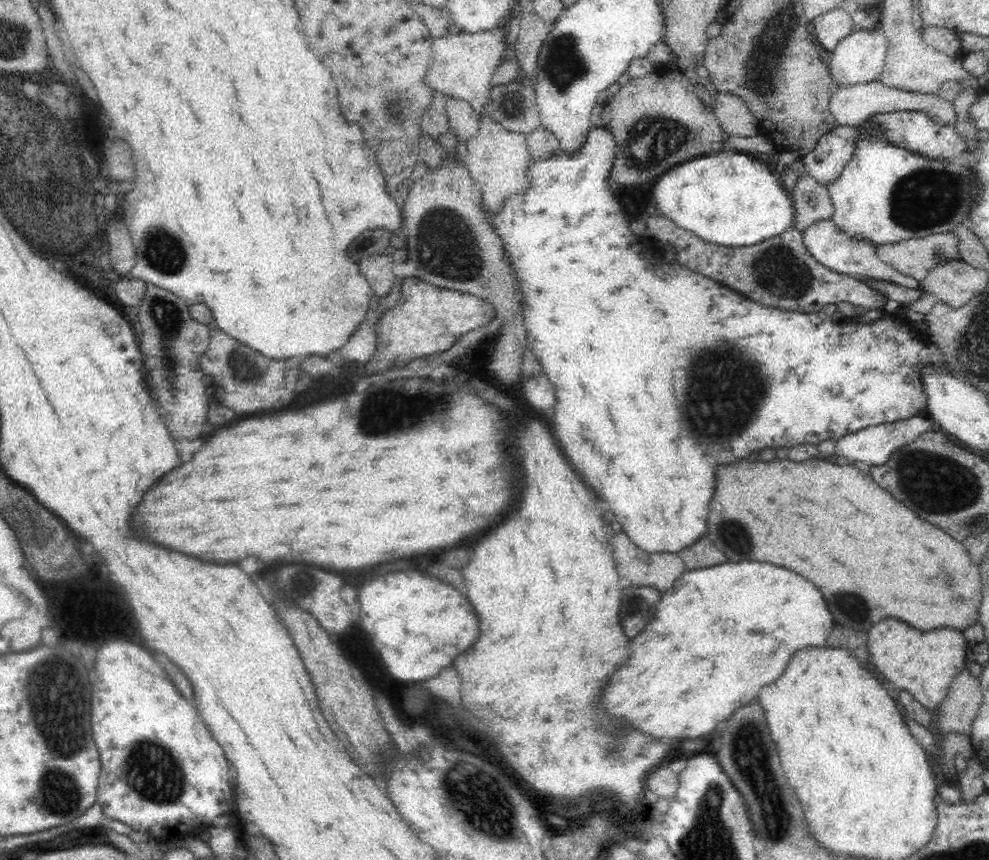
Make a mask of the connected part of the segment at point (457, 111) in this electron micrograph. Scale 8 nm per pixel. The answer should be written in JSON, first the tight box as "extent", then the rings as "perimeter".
{"extent":[445,97,481,144],"perimeter":[[[447,97],[445,99],[445,113],[449,132],[457,140],[457,144],[467,144],[467,141],[480,132],[481,114],[463,100]]]}

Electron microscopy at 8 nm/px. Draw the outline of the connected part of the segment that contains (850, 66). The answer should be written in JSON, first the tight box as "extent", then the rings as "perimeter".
{"extent":[829,23,888,86],"perimeter":[[[878,23],[871,31],[855,29],[850,36],[840,40],[836,46],[829,64],[832,79],[840,86],[852,86],[854,84],[869,84],[878,81],[886,66],[885,56],[888,48],[888,39],[883,27]]]}

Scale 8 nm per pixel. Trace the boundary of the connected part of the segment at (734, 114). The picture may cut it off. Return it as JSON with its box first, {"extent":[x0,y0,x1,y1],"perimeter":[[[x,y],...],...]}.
{"extent":[712,91,762,137],"perimeter":[[[717,91],[712,111],[726,136],[751,137],[762,134],[759,120],[738,95]]]}

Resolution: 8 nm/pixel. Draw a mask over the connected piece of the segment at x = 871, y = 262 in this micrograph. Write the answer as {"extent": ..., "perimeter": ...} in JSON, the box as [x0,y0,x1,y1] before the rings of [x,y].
{"extent":[803,219,918,290],"perimeter":[[[822,219],[809,226],[803,233],[804,245],[806,245],[809,253],[824,266],[840,274],[850,275],[855,278],[868,277],[874,280],[881,280],[912,290],[918,288],[918,281],[910,278],[904,280],[904,276],[890,265],[882,262],[877,255],[876,246],[864,237],[856,237],[856,235],[848,235],[841,230],[832,219]]]}

